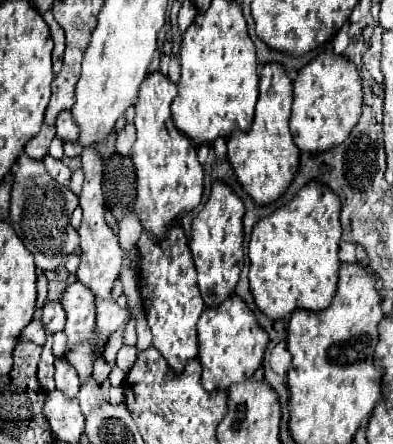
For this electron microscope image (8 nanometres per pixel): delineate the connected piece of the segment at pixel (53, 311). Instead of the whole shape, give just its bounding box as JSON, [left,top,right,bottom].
[41,301,65,333]

